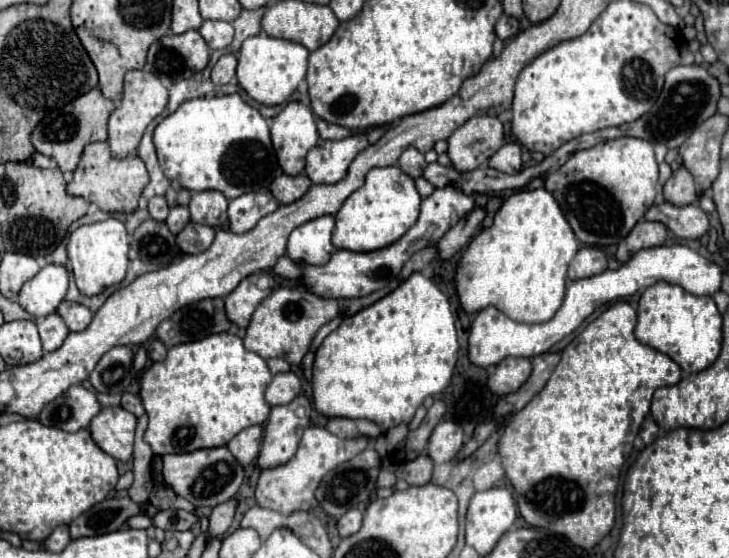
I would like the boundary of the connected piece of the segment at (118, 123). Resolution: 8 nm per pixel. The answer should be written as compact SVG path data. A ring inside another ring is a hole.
M131 70L125 75L125 93L121 105L109 117L109 147L113 157L123 159L135 153L145 127L165 109L167 105L167 89L163 87L160 77L144 70Z

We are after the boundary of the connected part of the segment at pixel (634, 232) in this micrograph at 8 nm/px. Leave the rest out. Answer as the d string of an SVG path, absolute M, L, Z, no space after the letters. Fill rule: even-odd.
M639 221L631 229L631 233L619 243L617 259L627 261L629 253L637 253L639 249L645 249L645 247L657 247L665 241L665 235L667 235L667 227L663 223Z

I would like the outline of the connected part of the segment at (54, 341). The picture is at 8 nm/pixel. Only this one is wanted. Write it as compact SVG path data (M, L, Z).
M57 313L37 319L37 329L39 329L39 337L41 337L41 345L45 353L59 349L65 337L69 335L69 329L65 327L63 319Z

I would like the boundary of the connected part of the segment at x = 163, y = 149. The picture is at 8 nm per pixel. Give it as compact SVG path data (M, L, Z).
M237 93L221 97L199 97L179 105L175 113L165 117L153 133L159 165L167 179L179 181L189 191L221 191L227 199L235 199L243 193L263 191L279 175L273 145L269 139L269 125L257 109L247 105Z

